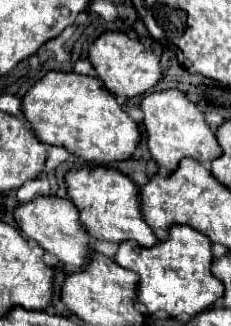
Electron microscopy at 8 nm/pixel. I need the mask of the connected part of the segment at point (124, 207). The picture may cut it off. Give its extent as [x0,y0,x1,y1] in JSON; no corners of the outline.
[66,168,158,248]

